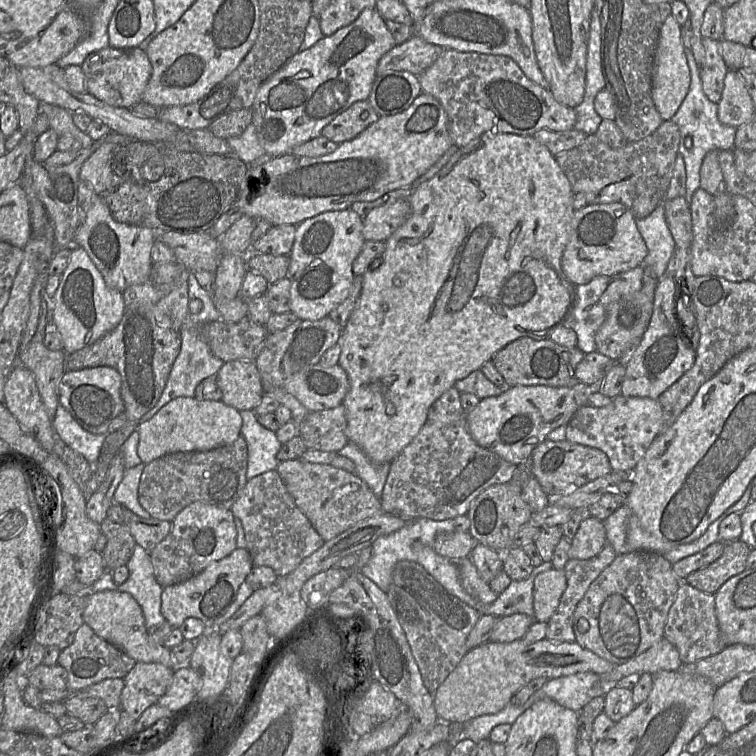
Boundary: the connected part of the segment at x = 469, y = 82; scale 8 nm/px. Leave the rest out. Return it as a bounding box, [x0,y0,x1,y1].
[419,49,574,146]

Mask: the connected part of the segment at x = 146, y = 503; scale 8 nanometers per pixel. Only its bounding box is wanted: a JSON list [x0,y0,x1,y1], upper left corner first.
[138,437,248,522]

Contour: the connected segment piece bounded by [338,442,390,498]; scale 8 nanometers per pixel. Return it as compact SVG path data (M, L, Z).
M351 442L339 450L338 455L352 460L355 464L355 474L368 485L378 498L381 498L390 463L373 463L356 444Z

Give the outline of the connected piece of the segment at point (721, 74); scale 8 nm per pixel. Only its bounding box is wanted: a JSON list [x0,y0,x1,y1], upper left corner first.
[699,37,729,103]

